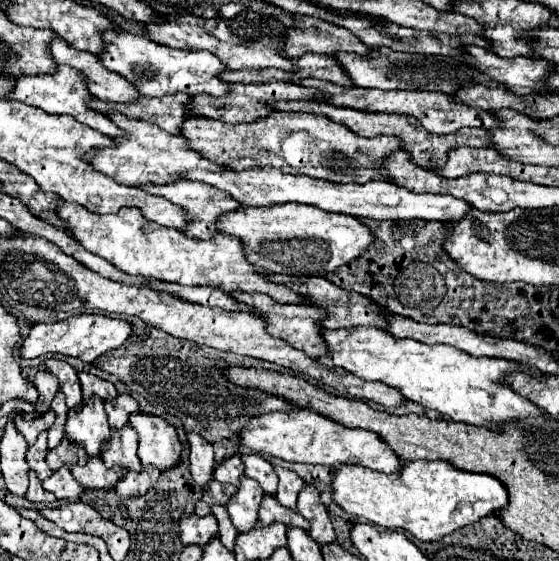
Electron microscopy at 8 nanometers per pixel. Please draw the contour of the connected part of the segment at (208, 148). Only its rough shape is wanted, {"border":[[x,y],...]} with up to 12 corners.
{"border":[[187,115],[181,137],[233,171],[381,179],[395,137],[323,115],[235,125]]}

